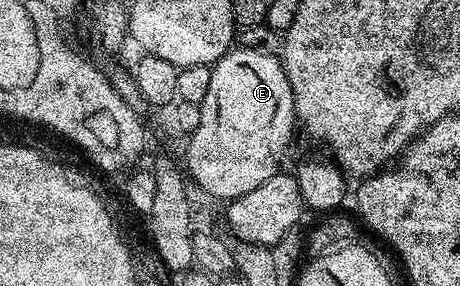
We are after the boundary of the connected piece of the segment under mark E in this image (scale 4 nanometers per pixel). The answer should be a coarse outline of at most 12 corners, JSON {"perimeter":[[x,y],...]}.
{"perimeter":[[277,54],[213,63],[185,162],[202,195],[278,173],[297,113]]}

